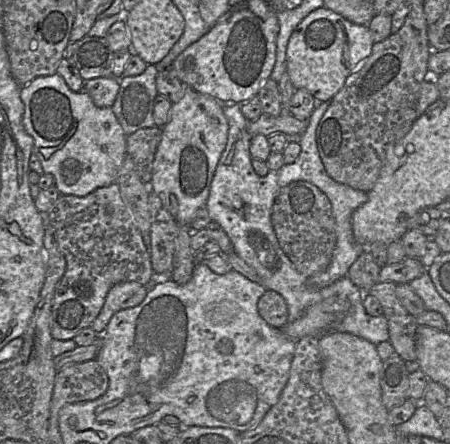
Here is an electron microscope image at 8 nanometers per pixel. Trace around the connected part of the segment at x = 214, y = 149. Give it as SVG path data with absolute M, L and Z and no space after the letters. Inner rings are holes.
M189 86L181 100L172 104L169 119L162 127L149 184L150 192L160 197L181 227L189 227L196 211L206 205L219 158L226 147L228 129L223 104Z

